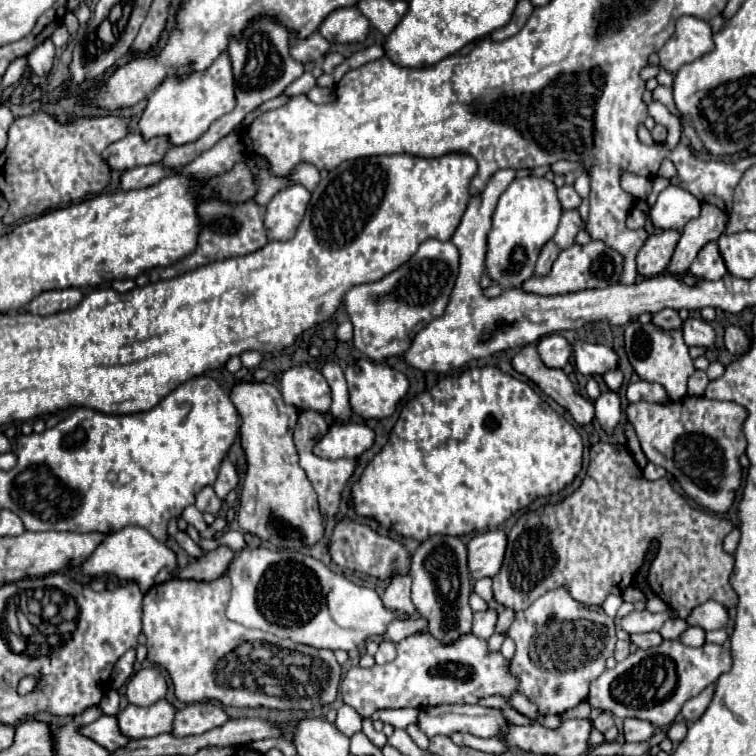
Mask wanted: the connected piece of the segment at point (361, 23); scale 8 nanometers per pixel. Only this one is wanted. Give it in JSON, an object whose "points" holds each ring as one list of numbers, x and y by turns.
{"points":[[355,6,337,8,323,20,319,34,329,42,361,42,369,34,369,20]]}

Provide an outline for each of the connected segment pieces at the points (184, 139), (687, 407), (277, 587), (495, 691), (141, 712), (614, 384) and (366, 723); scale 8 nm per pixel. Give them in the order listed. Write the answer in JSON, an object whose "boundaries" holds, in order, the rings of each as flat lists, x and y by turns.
{"boundaries":[[[223,52,207,70,189,72,185,76,167,76,149,96,147,108,139,120,143,136,167,136,173,146,189,144,201,138,209,126,235,108,235,84,229,54]],[[685,396,679,402,667,404,651,404,651,402,635,402,627,406,627,420,635,426,641,448,649,462,665,468,683,488,683,492,693,498,697,504,709,508,711,512,725,514,729,512,735,492,741,486,741,464,739,456,745,452,747,442,741,436,741,426,747,418,747,410,735,402,719,402,707,400,705,396]],[[245,548,241,550,227,570,231,578,231,600,227,606,227,618,239,622,247,628,259,628,271,632,279,638,291,638,297,644,307,644,313,648,329,648,329,650,353,650,361,642,371,636,383,636,387,626,397,620,397,612,387,610,373,588,357,586,343,574,333,572,323,562,305,556,301,552,279,552,269,548]],[[419,632,397,642,397,658,383,666,375,664,371,668,351,666,341,680,341,696,343,702,353,706,361,716,371,716,383,708,427,708,441,704,477,704,479,698,487,696,503,696,511,698,517,692,519,678,513,676,509,662,501,656,501,652,489,652,487,640,477,638,473,634,459,636,453,644,443,644,429,632]],[[159,700,147,708,129,704,123,712,117,714,117,724,121,734,129,740,151,738,171,730,171,720,175,712,177,710,167,700]],[[621,368,605,372,605,374,603,374,603,382,607,384,607,388,609,388,611,392,619,392,619,388,621,388,621,384,623,384,623,372,621,372]],[[363,718,363,734,379,748,383,748,387,744,387,737,383,732,379,732,373,728,373,720,371,718]]]}

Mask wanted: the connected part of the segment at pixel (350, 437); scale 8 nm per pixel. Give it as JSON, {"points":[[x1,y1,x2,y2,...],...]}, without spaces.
{"points":[[333,424,329,432,313,446,313,452,321,458,357,458,371,448,373,440,375,434,365,424]]}

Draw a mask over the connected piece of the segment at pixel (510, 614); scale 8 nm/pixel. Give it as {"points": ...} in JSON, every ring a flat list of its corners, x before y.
{"points":[[503,608,501,612,499,612,499,620,497,620,497,632,507,632,507,628,511,626,511,622,513,622,513,618,515,618,515,612,513,610,509,610,509,608]]}

